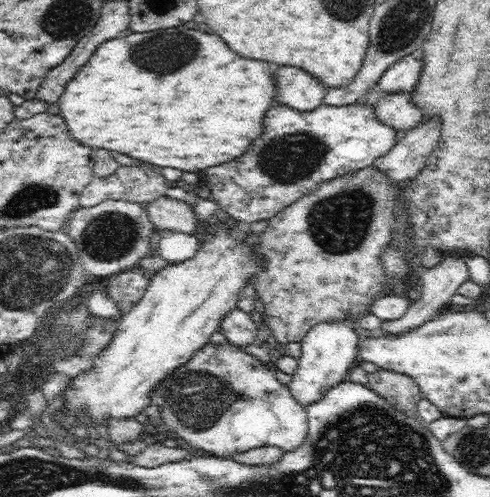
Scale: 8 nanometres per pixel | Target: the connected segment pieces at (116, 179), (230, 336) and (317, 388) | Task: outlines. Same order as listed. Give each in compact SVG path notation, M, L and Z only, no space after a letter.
M122 165L106 178L94 177L80 194L80 206L90 208L108 199L144 205L165 195L166 181L162 168Z
M240 305L234 308L222 322L219 330L227 338L227 342L239 347L248 346L262 334L262 329L252 320Z
M352 319L326 321L315 324L301 340L302 354L292 374L289 390L296 401L307 407L326 394L330 388L347 379L351 368L359 363L359 337L354 333Z

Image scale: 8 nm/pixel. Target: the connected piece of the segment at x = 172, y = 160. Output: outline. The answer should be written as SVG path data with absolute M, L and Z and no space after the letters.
M185 25L170 27L169 29L153 30L150 32L132 32L130 35L118 36L112 40L102 42L92 58L76 72L76 76L66 84L62 96L57 101L56 111L64 118L70 133L81 146L88 148L106 148L106 150L116 150L122 154L128 154L136 160L142 162L150 162L156 166L170 166L170 168L178 168L178 170L186 170L186 172L202 172L210 166L218 166L224 162L230 162L238 156L242 156L250 142L254 138L258 138L262 134L264 128L264 116L268 112L268 108L272 106L276 96L276 86L274 86L274 74L270 72L270 64L262 62L262 60L250 60L250 58L240 58L238 54L234 54L228 44L216 36L216 34L206 34L199 29L190 29Z

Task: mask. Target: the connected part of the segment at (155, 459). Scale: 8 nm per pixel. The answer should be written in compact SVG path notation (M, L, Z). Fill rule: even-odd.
M153 443L146 445L146 448L131 456L129 462L136 466L150 468L160 466L162 463L178 462L194 456L194 451L179 443L177 447L170 448L162 443Z

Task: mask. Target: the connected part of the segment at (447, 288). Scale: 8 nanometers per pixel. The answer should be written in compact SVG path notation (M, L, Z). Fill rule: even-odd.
M445 257L434 268L425 268L424 274L422 274L422 282L424 282L422 296L416 296L412 306L408 306L408 310L398 320L384 320L385 323L380 326L382 333L402 334L406 331L414 330L417 326L422 326L424 322L428 322L438 313L444 304L450 302L450 298L456 294L456 290L467 280L470 280L470 271L468 271L468 265L466 265L462 257Z

